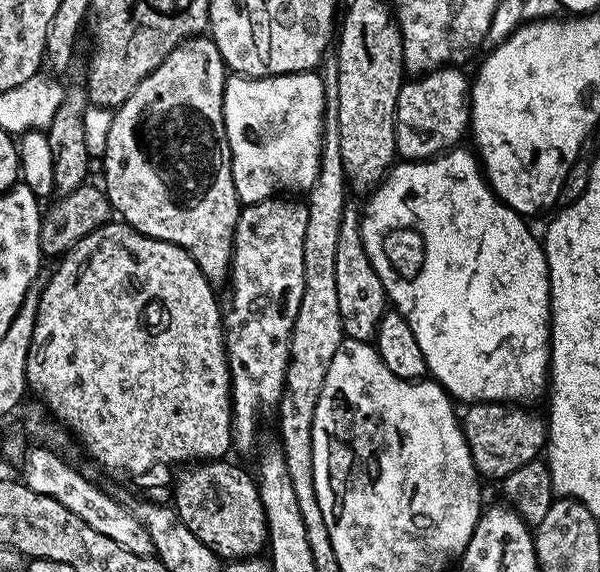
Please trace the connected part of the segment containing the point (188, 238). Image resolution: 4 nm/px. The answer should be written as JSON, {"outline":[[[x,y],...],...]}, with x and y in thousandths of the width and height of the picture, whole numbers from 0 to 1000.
{"outline":[[[333,61],[313,65],[310,72],[300,75],[293,86],[282,89],[282,96],[267,110],[247,135],[235,138],[235,145],[208,173],[208,180],[190,192],[187,220],[182,222],[180,248],[175,250],[173,267],[168,273],[172,283],[172,316],[178,346],[185,350],[187,367],[198,372],[207,388],[227,400],[232,407],[240,407],[245,414],[260,414],[270,421],[280,421],[290,428],[300,428],[317,449],[335,467],[335,474],[347,491],[363,495],[377,493],[382,484],[385,467],[385,446],[388,441],[388,416],[392,411],[392,392],[398,381],[402,353],[395,334],[388,327],[388,306],[385,304],[385,266],[382,250],[375,236],[375,208],[372,206],[372,154],[378,143],[382,122],[368,103],[368,89],[362,89],[357,72],[350,63]]]}

